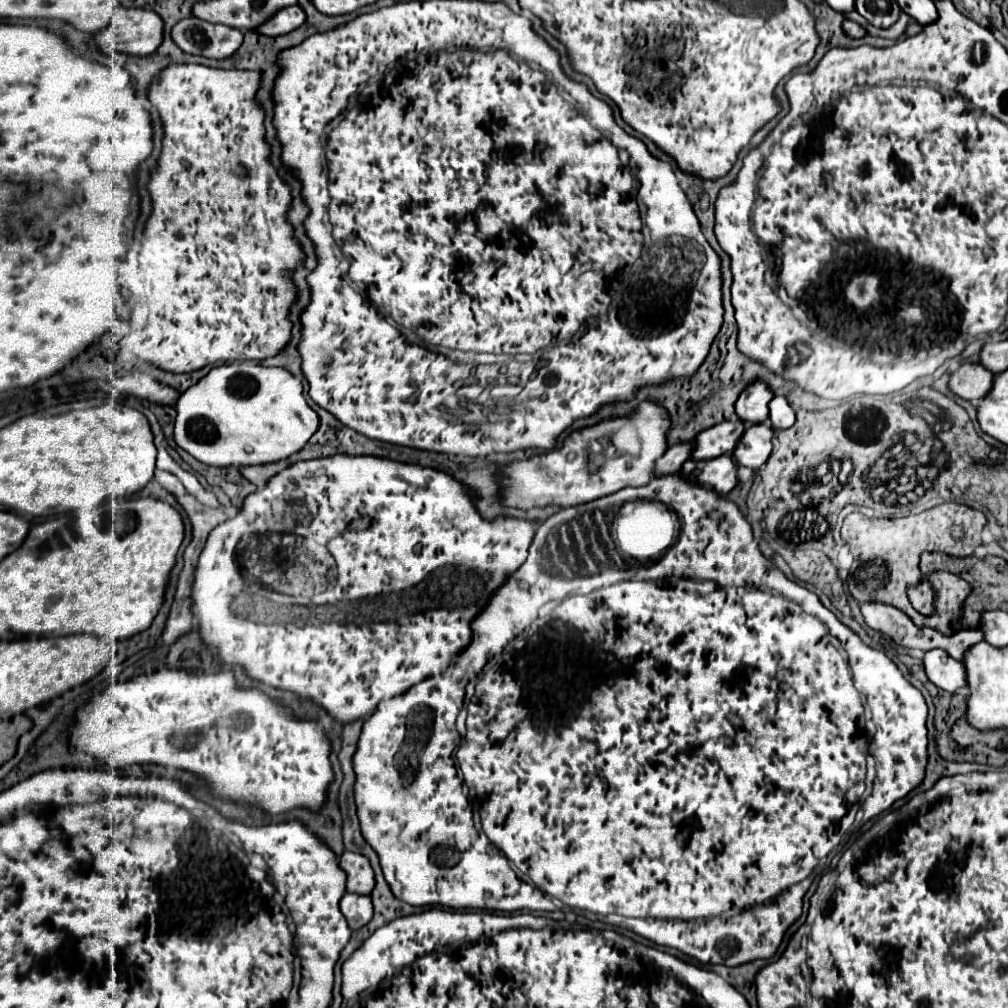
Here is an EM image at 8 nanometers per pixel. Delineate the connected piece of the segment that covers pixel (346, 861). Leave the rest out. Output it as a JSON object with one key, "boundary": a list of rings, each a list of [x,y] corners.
{"boundary":[[[344,851],[340,857],[340,869],[346,873],[346,891],[348,893],[360,893],[370,895],[374,889],[374,871],[370,867],[370,861],[352,851]]]}

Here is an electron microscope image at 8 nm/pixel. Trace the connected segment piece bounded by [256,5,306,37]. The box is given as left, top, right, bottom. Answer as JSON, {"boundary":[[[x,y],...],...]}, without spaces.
{"boundary":[[[298,5],[294,7],[286,7],[278,13],[274,13],[274,17],[270,17],[266,21],[266,25],[262,23],[260,27],[256,27],[256,33],[266,35],[266,37],[278,37],[278,35],[286,35],[294,29],[298,29],[304,23],[306,15],[302,13],[302,9]]]}

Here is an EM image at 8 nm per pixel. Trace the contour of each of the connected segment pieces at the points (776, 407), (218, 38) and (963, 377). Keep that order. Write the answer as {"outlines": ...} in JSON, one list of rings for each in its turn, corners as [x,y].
{"outlines":[[[[774,397],[770,401],[770,421],[774,423],[774,429],[778,429],[778,431],[794,425],[796,411],[786,397]]],[[[184,17],[172,27],[172,39],[186,53],[224,59],[242,45],[242,31],[230,29],[228,25],[212,25],[196,17]]],[[[962,363],[954,373],[950,373],[948,389],[962,399],[968,399],[970,403],[978,403],[988,391],[990,381],[994,379],[994,373],[988,369],[982,369],[978,363]]]]}

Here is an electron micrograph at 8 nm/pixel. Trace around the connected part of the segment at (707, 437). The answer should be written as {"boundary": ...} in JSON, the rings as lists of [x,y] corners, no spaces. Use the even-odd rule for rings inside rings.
{"boundary":[[[736,419],[736,421],[722,421],[718,425],[702,431],[696,437],[698,449],[694,449],[692,459],[714,459],[714,457],[732,453],[736,443],[740,441],[744,429],[746,429],[744,421]]]}

